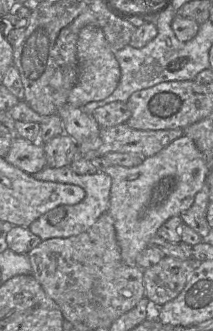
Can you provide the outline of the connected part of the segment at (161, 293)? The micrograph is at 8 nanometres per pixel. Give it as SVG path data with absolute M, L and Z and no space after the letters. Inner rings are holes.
M164 256L159 263L144 269L145 297L151 302L151 307L161 307L174 299L191 277L196 263L193 259Z

